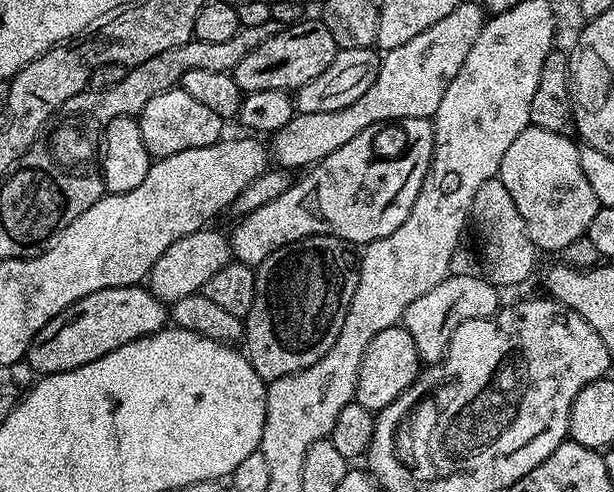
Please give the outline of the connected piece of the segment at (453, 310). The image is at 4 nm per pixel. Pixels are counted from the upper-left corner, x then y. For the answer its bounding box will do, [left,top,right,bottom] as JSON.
[402,273,502,366]

